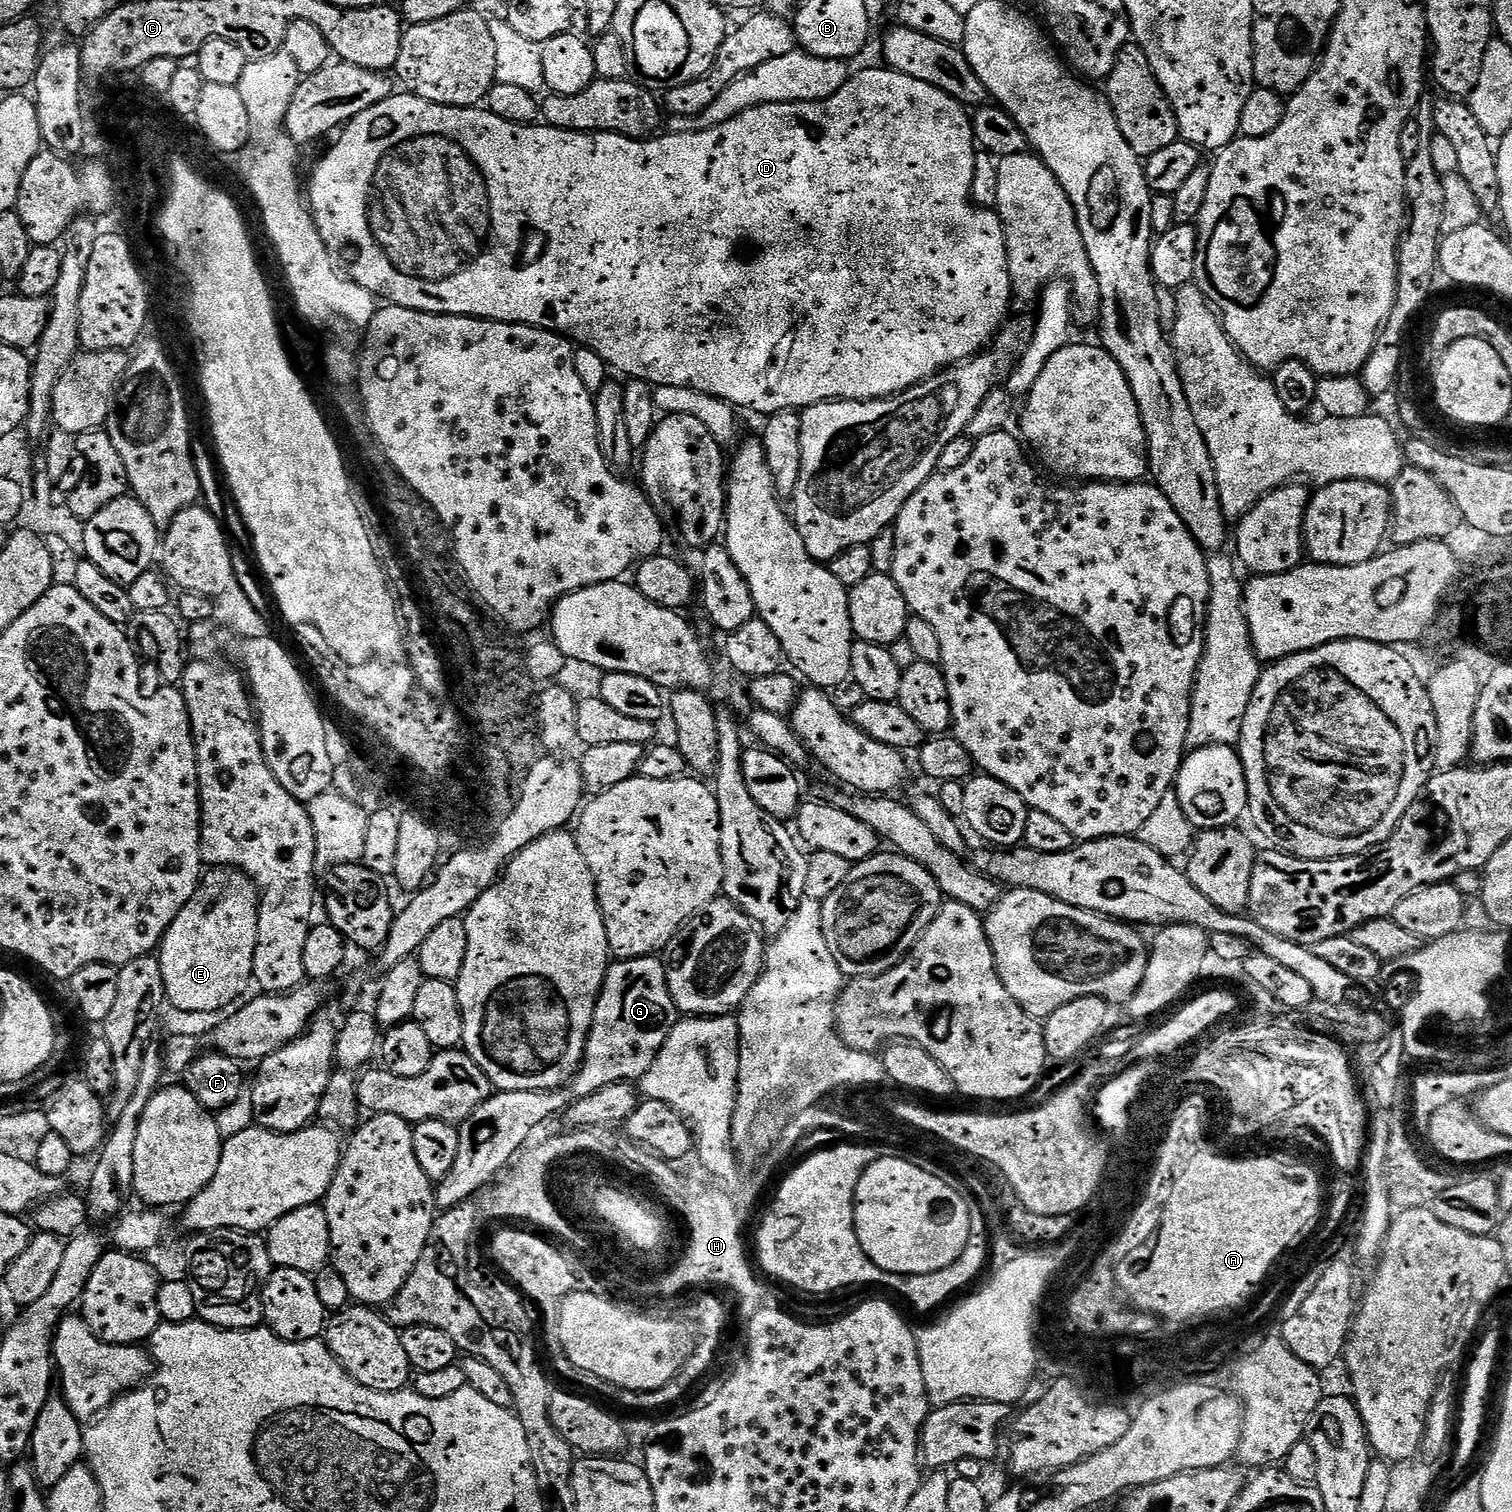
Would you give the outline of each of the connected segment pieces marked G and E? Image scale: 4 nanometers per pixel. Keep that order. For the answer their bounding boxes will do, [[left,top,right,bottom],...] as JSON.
[[435,955,678,1209],[158,868,260,1013]]

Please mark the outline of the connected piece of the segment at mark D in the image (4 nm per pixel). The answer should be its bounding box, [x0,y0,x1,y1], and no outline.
[306,66,1014,418]

